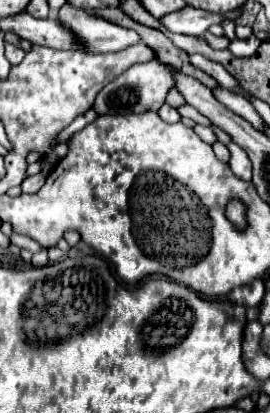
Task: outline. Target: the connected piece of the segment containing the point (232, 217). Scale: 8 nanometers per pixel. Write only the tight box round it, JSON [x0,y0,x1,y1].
[226,200,246,230]

